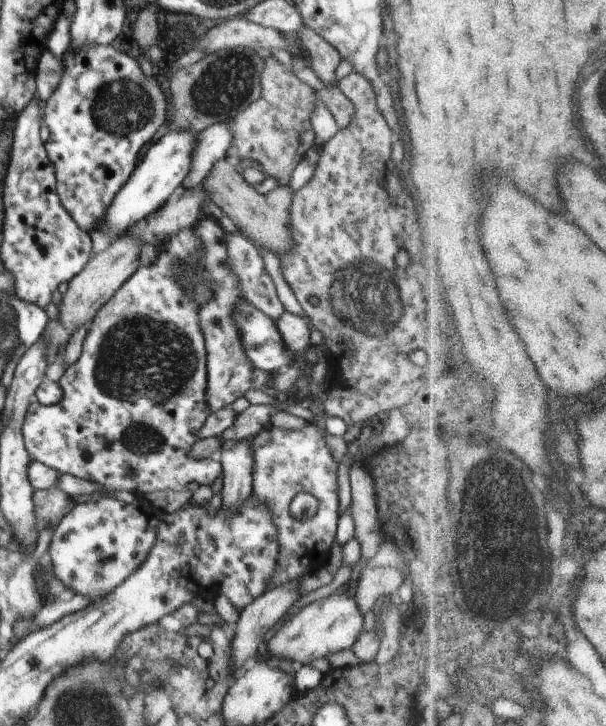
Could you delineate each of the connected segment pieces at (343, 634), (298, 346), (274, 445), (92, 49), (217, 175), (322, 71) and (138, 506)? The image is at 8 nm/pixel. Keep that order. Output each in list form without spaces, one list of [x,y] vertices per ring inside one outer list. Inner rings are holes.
[[[341,588],[326,599],[318,599],[303,608],[289,622],[275,632],[266,647],[263,648],[263,657],[286,658],[296,667],[310,665],[316,659],[326,658],[329,654],[339,650],[351,649],[356,639],[363,632],[364,617],[358,610],[354,597]]]
[[[284,311],[275,323],[286,348],[294,355],[302,354],[310,346],[310,330],[304,318]]]
[[[314,422],[302,430],[284,430],[270,426],[270,430],[260,429],[256,436],[250,439],[249,447],[253,450],[253,496],[257,504],[270,509],[274,526],[277,528],[279,551],[277,567],[274,569],[267,590],[298,581],[325,560],[331,546],[335,542],[338,514],[338,480],[336,471],[338,465],[332,459],[326,440]],[[298,493],[308,493],[318,499],[319,507],[310,519],[297,519],[289,512],[289,503]]]
[[[112,44],[82,45],[77,49],[67,49],[62,59],[64,66],[63,77],[58,88],[51,94],[47,102],[45,116],[42,120],[43,124],[50,130],[49,139],[45,142],[45,149],[52,166],[55,168],[55,177],[57,178],[56,188],[62,206],[70,213],[70,216],[72,216],[82,230],[90,233],[94,228],[97,228],[97,224],[101,223],[101,220],[105,218],[105,212],[110,206],[111,200],[120,192],[122,186],[128,182],[128,179],[131,178],[138,164],[138,154],[140,154],[140,150],[142,150],[146,144],[150,144],[150,140],[154,138],[154,134],[158,132],[158,128],[164,124],[166,120],[166,105],[168,104],[160,89],[160,85],[156,83],[153,76],[152,78],[146,78],[146,76],[144,76],[144,72],[140,70],[137,59],[132,59],[126,55],[125,48],[115,50]]]
[[[225,158],[214,163],[212,170],[203,180],[203,184],[209,198],[228,215],[228,218],[232,219],[238,228],[238,233],[246,237],[252,244],[254,241],[267,246],[275,252],[280,260],[286,251],[292,251],[293,240],[289,227],[289,210],[294,192],[289,185],[278,186],[272,192],[261,195],[254,189],[254,186],[244,181],[242,173]]]
[[[306,25],[297,30],[302,50],[308,54],[314,72],[327,84],[336,85],[334,74],[341,61],[341,54],[319,34]]]
[[[100,497],[96,501],[78,503],[71,512],[65,514],[57,524],[51,543],[49,554],[52,559],[52,572],[74,594],[82,594],[96,603],[120,586],[140,565],[148,558],[150,549],[154,546],[156,533],[160,522],[160,514],[146,506],[148,502],[126,504],[114,497]]]

